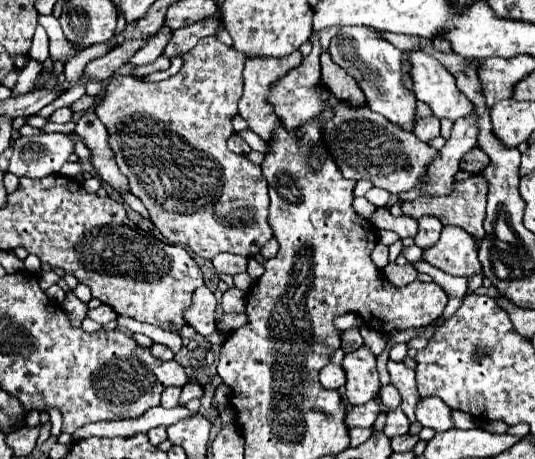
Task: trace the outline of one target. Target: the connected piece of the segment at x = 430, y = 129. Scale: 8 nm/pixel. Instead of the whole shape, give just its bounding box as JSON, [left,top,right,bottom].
[414,116,440,142]

